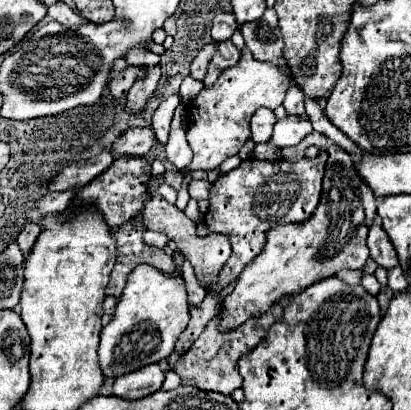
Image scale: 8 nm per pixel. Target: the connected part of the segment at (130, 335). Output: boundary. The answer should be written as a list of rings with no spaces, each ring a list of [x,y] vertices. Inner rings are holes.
[[[139,264],[127,278],[125,290],[115,306],[111,322],[101,330],[99,366],[105,378],[119,378],[127,372],[169,358],[179,334],[189,322],[187,290],[181,276],[165,276]]]

